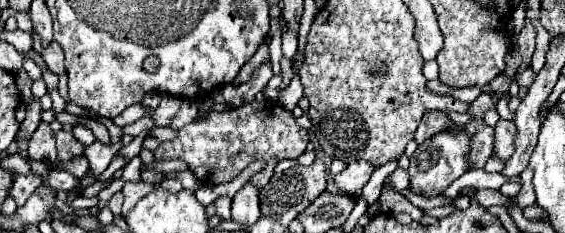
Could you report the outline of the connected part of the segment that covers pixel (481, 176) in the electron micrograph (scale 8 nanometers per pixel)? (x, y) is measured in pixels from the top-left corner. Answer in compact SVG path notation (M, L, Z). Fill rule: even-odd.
M484 169L466 171L459 179L455 180L441 195L455 198L463 188L482 188L498 190L507 181L517 180L518 177L508 178L501 173L489 173Z

